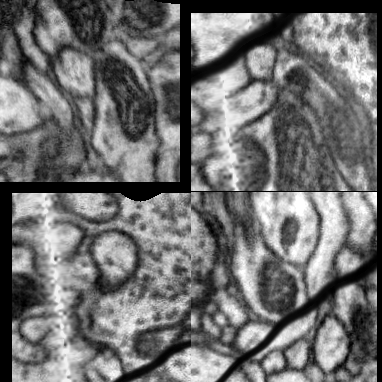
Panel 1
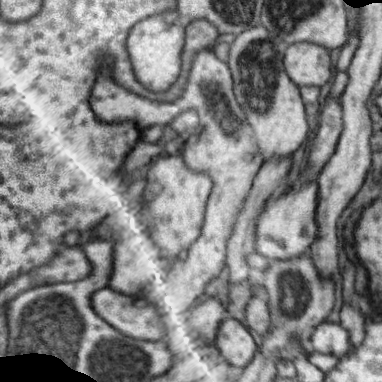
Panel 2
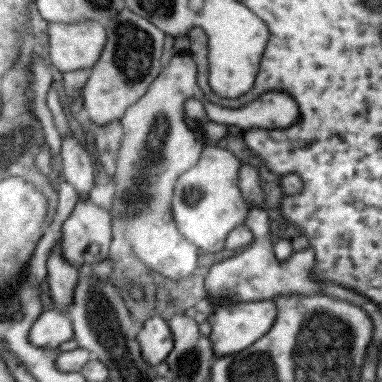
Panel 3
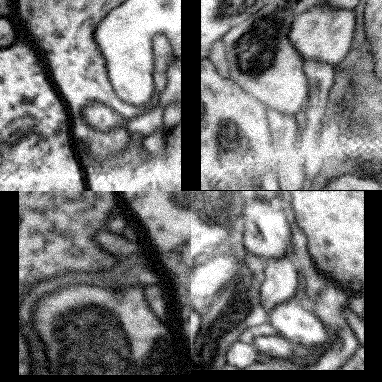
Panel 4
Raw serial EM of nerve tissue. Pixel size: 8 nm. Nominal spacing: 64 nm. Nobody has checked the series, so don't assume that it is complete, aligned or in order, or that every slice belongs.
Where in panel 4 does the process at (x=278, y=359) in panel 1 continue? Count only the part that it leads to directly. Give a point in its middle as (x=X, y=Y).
(x=275, y=347)

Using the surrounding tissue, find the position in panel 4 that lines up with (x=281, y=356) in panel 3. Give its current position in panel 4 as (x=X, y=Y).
(x=142, y=341)

